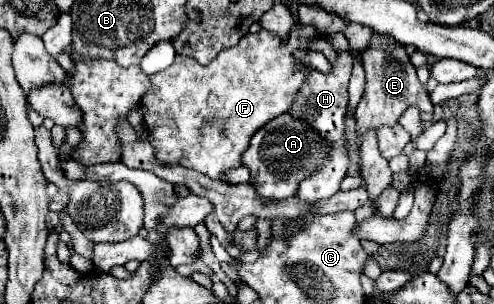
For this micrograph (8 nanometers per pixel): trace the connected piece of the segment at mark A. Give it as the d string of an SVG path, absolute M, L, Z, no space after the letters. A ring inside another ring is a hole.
M285 113L269 121L269 125L263 125L253 135L253 141L243 153L241 163L251 171L249 185L253 185L261 197L269 201L281 201L293 197L299 189L299 183L321 169L321 161L325 161L325 157L329 157L329 145L325 145L325 141L321 141L321 137L317 137L317 133L313 133L305 121L297 121Z

